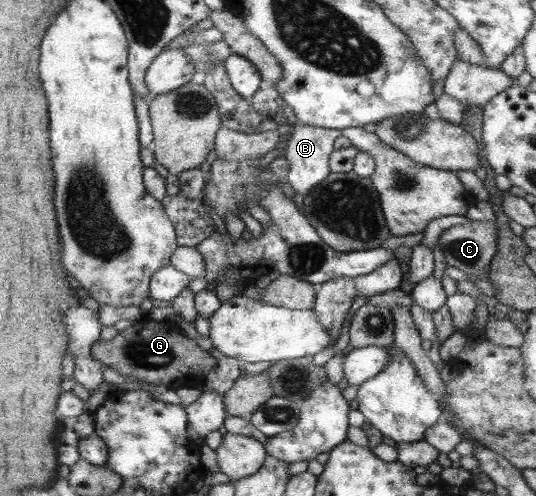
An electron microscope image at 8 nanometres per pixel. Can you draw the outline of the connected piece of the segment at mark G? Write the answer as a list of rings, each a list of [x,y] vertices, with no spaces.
[[[148,314],[137,317],[131,326],[117,332],[108,341],[95,339],[89,347],[89,354],[121,376],[127,375],[148,382],[151,386],[163,386],[173,392],[184,387],[201,390],[207,374],[217,367],[217,361],[209,355],[209,352],[182,335],[177,325],[165,321],[156,322],[148,317]]]

